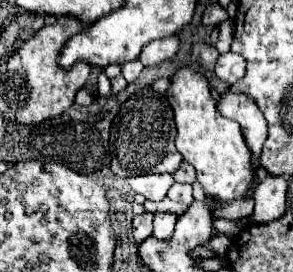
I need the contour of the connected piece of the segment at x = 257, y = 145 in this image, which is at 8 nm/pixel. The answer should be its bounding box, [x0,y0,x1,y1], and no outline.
[217,92,267,184]

